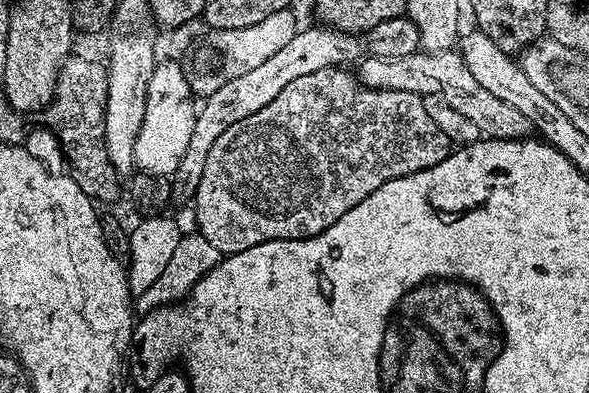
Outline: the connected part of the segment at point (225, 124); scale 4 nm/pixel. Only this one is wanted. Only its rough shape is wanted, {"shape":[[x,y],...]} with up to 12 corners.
{"shape":[[296,31],[261,66],[224,79],[202,101],[173,177],[190,201],[213,142],[297,78],[355,66],[362,35]]}

